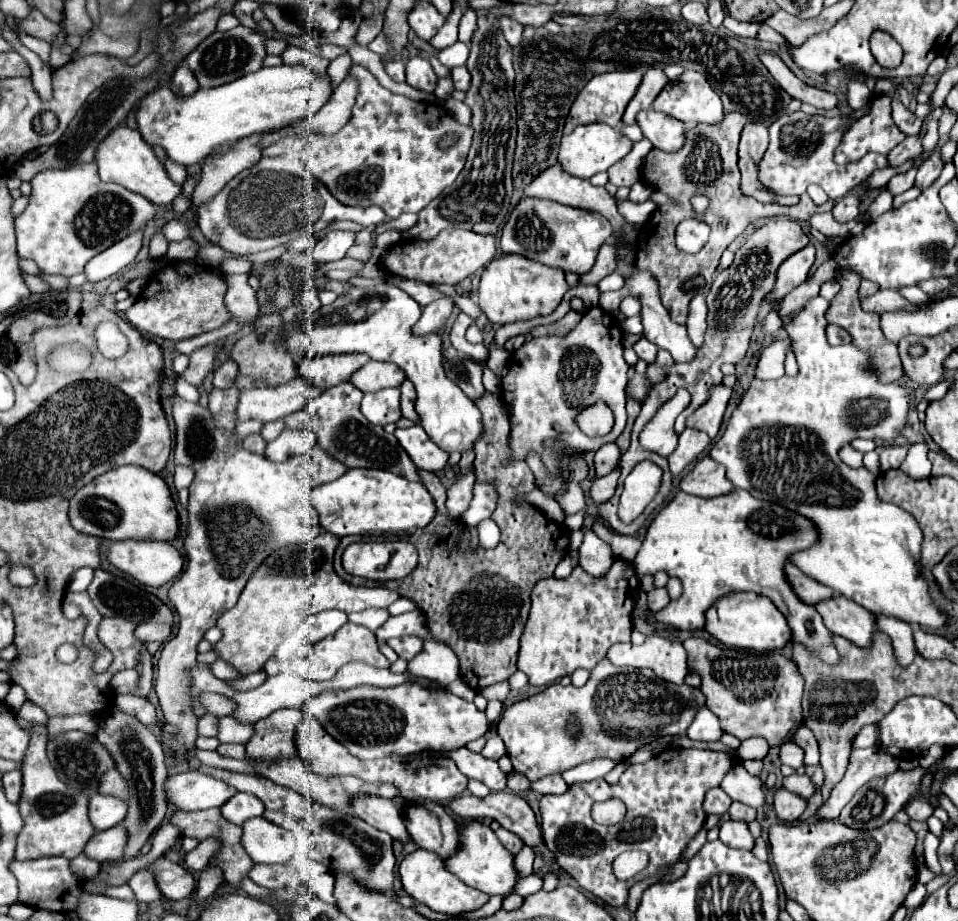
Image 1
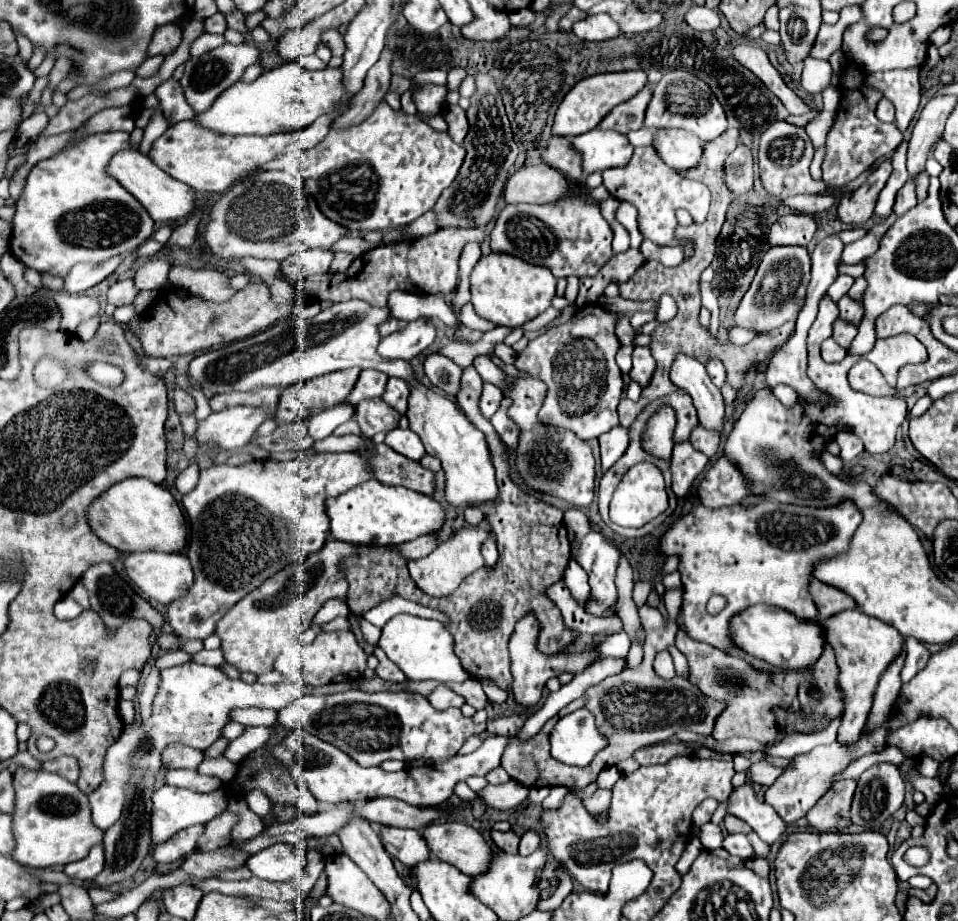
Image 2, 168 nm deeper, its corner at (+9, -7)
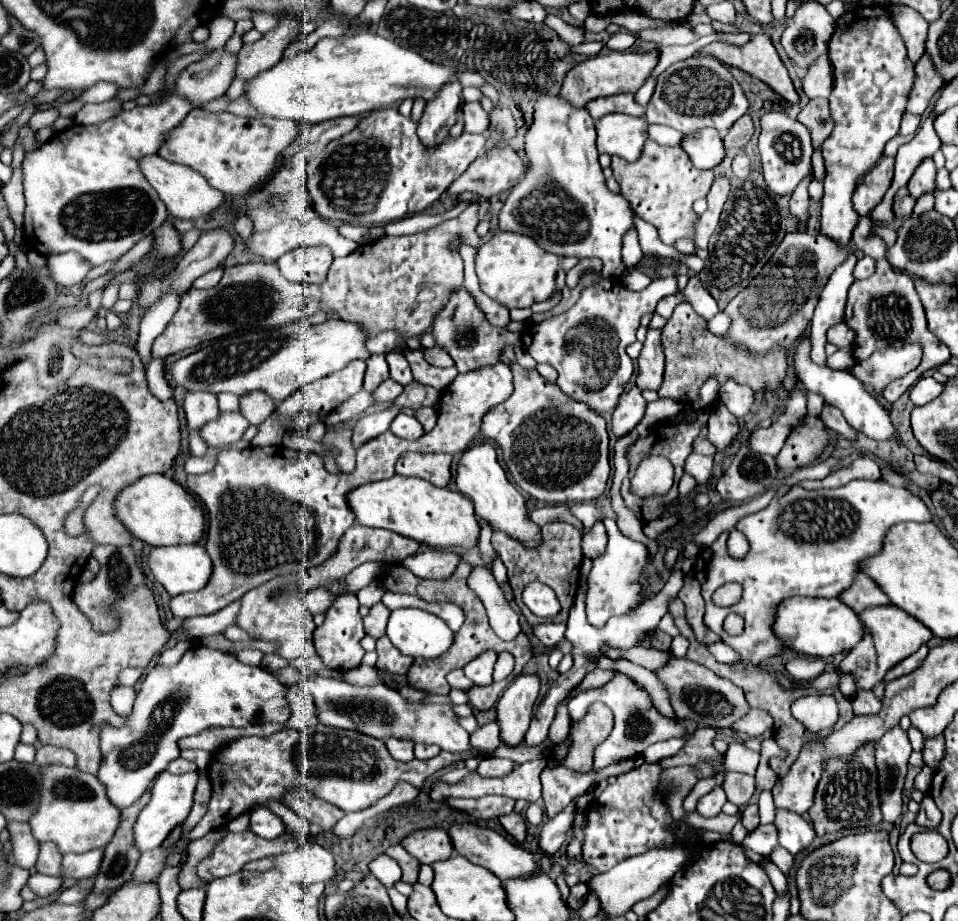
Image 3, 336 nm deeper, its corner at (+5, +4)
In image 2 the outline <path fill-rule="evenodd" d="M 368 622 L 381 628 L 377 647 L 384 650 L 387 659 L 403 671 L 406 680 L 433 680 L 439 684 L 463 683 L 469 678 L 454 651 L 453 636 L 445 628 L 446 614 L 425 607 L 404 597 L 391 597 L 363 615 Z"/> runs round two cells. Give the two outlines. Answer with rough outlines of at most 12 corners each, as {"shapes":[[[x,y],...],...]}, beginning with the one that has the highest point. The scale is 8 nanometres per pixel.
{"shapes":[[[393,596],[365,613],[368,622],[383,628],[400,614],[443,624],[446,614],[418,602]],[[408,614],[377,647],[406,680],[469,678],[445,624]]]}

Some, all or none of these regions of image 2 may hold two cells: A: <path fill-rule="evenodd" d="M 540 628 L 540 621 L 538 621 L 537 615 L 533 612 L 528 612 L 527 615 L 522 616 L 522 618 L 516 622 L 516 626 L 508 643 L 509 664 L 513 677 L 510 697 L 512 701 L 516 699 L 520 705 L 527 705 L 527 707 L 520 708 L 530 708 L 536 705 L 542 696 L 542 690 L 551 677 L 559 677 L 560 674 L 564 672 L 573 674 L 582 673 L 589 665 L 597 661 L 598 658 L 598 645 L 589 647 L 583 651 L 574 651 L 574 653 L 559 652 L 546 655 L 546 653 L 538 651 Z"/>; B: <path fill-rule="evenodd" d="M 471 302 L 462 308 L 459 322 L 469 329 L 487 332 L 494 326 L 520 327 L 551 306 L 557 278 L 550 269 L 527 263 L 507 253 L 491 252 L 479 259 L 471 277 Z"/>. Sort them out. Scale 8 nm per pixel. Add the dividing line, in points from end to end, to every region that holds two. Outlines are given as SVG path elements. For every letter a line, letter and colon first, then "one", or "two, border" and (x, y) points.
A: one
B: two, border (471, 302), (470, 305), (476, 313), (495, 325)

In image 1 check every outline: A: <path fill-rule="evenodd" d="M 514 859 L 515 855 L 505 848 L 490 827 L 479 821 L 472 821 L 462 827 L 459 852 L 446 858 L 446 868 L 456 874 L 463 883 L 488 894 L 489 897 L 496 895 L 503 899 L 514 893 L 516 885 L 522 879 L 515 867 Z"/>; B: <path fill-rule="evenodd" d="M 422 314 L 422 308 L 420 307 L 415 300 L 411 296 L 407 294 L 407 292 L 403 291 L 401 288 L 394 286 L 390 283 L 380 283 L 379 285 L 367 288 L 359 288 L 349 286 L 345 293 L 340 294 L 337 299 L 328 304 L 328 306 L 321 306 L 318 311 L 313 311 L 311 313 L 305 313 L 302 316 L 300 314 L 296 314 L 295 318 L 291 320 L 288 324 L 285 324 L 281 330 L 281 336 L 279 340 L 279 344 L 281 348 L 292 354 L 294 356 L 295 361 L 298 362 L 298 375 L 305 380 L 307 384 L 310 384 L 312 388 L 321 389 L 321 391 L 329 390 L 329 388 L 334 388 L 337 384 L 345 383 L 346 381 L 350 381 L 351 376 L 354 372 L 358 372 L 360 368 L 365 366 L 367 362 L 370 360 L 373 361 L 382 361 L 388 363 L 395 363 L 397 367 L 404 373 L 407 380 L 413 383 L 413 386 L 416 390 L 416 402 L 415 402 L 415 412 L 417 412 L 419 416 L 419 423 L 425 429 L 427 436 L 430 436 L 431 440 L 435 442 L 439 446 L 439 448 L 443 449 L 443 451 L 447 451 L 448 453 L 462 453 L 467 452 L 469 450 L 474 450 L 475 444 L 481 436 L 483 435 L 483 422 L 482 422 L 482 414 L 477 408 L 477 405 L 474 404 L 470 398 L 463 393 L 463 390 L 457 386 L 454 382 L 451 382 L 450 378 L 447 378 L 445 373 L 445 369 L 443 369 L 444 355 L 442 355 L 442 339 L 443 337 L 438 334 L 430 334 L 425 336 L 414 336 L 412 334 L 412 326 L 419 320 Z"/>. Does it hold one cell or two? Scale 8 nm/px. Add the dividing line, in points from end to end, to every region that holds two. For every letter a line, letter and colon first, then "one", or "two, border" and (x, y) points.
A: one
B: two, border (370, 359), (362, 352), (352, 352), (316, 356), (314, 358), (306, 357), (298, 363)

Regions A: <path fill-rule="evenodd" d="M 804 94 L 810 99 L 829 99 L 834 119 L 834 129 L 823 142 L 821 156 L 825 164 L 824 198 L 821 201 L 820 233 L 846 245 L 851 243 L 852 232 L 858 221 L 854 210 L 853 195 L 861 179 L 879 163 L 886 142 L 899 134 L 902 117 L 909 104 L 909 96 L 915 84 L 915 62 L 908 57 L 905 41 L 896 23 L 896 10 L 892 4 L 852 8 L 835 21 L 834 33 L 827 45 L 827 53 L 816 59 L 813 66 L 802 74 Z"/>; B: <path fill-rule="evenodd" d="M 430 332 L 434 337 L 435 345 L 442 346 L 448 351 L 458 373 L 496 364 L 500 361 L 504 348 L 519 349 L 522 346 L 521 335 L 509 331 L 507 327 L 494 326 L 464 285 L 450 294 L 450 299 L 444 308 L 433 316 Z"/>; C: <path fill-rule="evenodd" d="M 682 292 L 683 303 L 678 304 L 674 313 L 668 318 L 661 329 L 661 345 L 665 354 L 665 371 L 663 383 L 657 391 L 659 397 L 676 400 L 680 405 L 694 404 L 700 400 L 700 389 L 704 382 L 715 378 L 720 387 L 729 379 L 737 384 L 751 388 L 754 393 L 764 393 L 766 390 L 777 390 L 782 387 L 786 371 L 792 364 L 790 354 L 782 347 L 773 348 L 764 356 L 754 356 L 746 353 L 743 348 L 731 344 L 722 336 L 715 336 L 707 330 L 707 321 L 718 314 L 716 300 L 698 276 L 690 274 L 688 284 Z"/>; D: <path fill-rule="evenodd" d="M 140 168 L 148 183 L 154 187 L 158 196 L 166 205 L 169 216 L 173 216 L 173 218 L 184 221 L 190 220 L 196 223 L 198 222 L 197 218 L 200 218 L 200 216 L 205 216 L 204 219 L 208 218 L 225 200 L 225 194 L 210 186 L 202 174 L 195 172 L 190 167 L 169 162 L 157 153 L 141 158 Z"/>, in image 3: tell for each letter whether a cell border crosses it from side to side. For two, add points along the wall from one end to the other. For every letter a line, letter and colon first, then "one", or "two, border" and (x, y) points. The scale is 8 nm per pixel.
A: two, border (827, 53), (830, 74), (832, 76), (832, 89), (829, 98)
B: one
C: two, border (684, 301), (688, 302), (699, 315), (707, 320)
D: one

